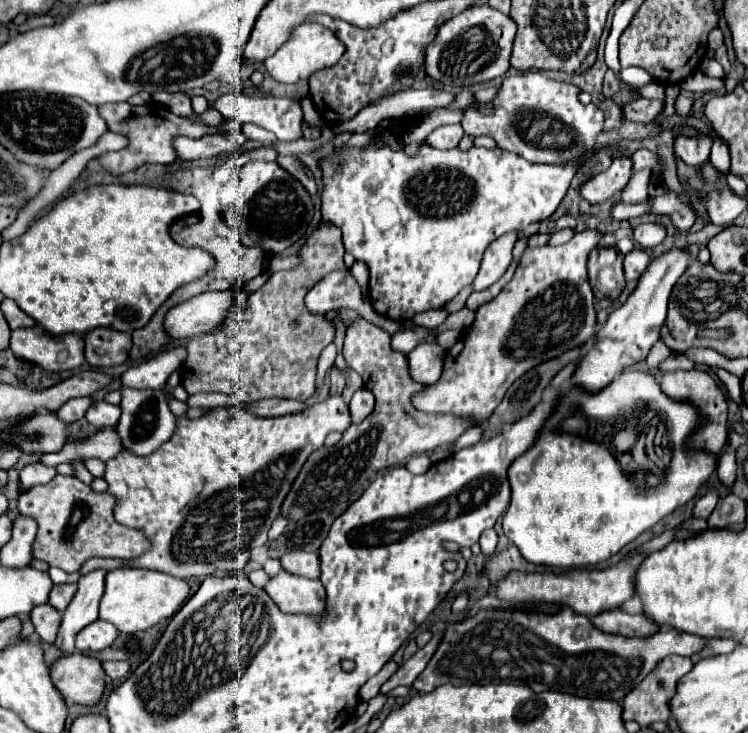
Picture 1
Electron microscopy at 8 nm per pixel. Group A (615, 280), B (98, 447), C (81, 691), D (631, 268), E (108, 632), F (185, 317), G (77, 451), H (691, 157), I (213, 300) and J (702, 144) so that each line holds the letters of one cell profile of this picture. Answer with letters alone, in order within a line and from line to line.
A
B G
C
D
E
F I
H J

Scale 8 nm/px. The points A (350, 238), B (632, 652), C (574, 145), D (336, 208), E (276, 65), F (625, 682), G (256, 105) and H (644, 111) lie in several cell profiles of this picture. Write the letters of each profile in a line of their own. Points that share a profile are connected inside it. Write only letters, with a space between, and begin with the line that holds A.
A D
B F
C
E
G
H

